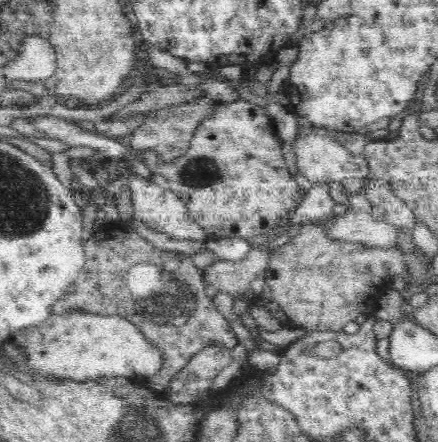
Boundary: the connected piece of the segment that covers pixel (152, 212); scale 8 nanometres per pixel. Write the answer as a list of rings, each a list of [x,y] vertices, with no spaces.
[[[131,173],[128,178],[128,187],[131,192],[131,200],[134,218],[159,233],[167,234],[171,238],[192,239],[194,241],[205,240],[205,230],[196,224],[196,221],[189,217],[186,204],[176,195],[165,188],[161,188],[151,180],[139,177]]]

